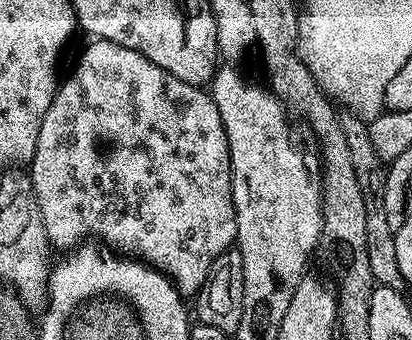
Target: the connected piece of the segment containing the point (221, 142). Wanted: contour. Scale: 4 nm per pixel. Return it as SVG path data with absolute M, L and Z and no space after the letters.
M94 39L89 43L91 45L83 51L74 74L59 84L56 95L48 107L48 115L44 115L44 123L40 123L40 139L36 143L34 157L28 162L28 174L34 188L37 215L43 221L47 239L55 250L62 249L61 251L73 250L87 239L97 239L103 246L119 254L129 255L145 261L147 265L153 265L174 282L179 293L197 295L208 279L212 263L216 263L218 256L235 244L238 235L230 182L230 144L226 138L224 123L220 119L220 111L205 88L176 79L176 75L156 67L156 63L152 63L144 55L128 47L120 47L111 41Z

